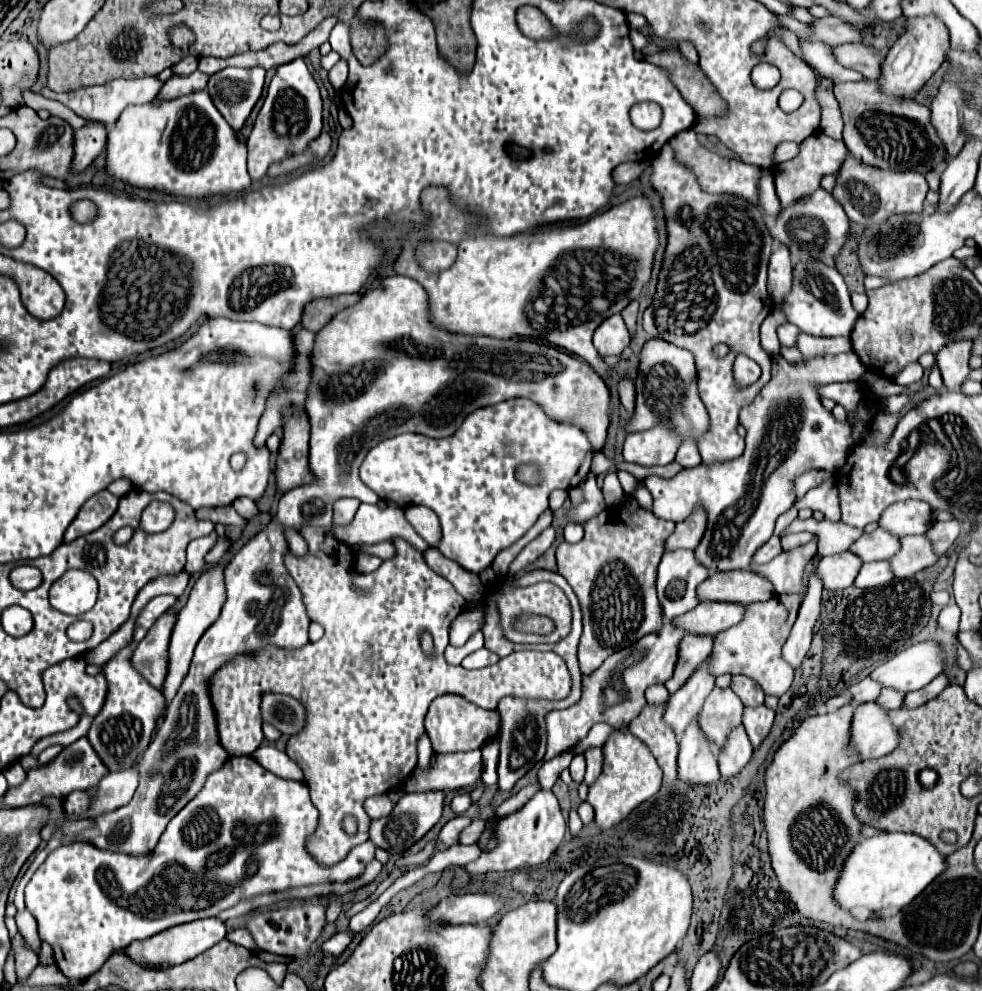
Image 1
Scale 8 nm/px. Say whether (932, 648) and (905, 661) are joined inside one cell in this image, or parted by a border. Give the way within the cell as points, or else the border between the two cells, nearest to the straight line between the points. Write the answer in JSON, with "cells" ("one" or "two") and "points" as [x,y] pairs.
{"cells":"one","points":[[918,658]]}

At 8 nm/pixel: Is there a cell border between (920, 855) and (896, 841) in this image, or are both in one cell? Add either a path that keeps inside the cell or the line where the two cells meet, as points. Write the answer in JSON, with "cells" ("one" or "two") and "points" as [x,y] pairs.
{"cells":"one","points":[[908,853]]}

